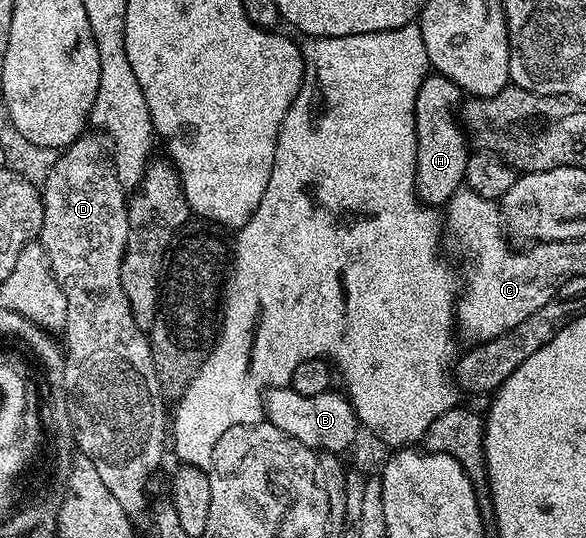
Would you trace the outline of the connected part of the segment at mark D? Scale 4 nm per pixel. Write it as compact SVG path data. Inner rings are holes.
M85 132L57 157L60 158L53 163L44 185L42 181L44 222L38 240L56 281L66 295L66 327L62 330L66 342L62 392L72 420L75 448L94 463L102 483L106 483L106 488L112 492L114 499L118 499L121 507L130 515L136 515L147 507L148 497L144 488L164 461L170 413L164 410L166 397L160 387L156 365L152 362L149 334L137 327L126 291L122 291L120 264L128 242L126 190L116 174L109 142L99 132Z

